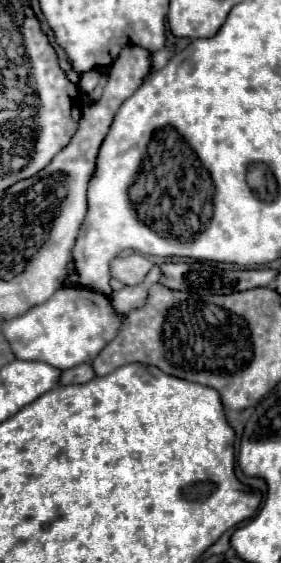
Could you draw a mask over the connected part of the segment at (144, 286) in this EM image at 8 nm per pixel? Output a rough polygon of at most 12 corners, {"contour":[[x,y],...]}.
{"contour":[[160,267],[147,274],[141,284],[125,286],[111,294],[119,312],[145,306],[147,292],[158,282]]}

